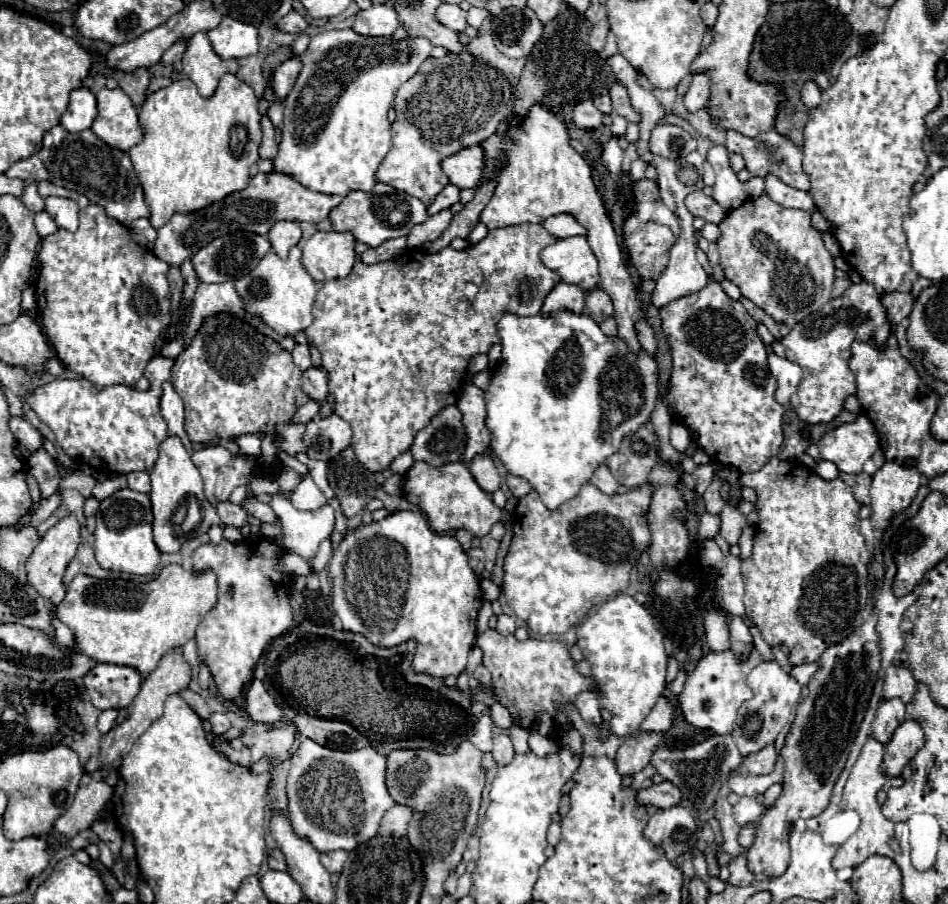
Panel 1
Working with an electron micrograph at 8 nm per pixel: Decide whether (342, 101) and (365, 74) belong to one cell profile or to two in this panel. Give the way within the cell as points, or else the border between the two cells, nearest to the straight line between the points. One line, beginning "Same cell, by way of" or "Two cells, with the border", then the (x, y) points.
Same cell, by way of (352, 88)

